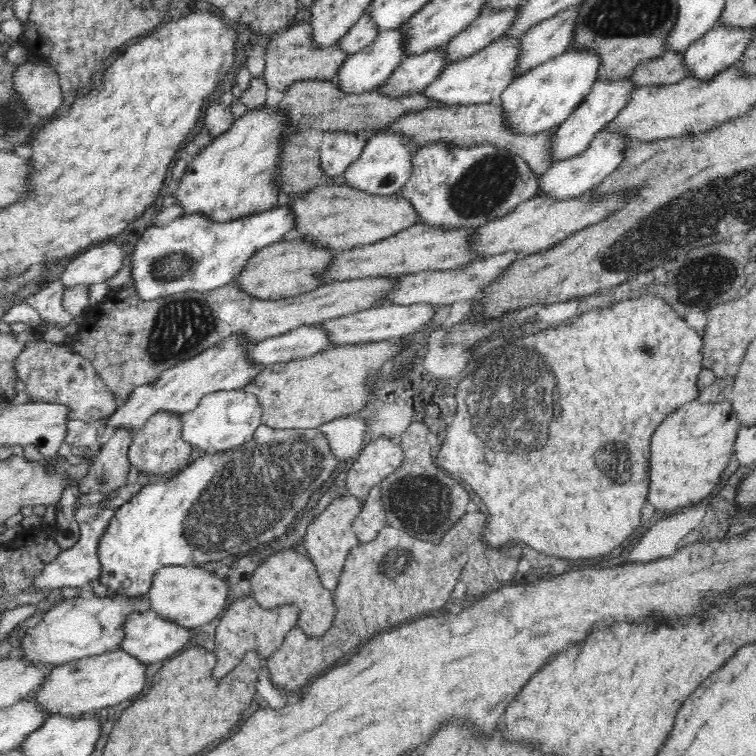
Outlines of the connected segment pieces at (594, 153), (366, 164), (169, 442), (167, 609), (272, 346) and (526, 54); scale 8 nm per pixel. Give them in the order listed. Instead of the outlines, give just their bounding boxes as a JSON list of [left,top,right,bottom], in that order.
[[538,131,628,200],[343,129,416,194],[128,412,193,479],[147,566,229,628],[247,323,330,365],[513,2,584,76]]

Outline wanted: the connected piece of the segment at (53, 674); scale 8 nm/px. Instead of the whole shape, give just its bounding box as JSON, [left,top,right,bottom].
[32,649,146,718]

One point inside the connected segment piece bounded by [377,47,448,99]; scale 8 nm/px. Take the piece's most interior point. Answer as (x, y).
(414, 73)

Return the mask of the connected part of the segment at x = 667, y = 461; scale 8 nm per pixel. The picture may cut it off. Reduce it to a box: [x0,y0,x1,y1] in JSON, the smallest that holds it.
[648,400,741,510]

